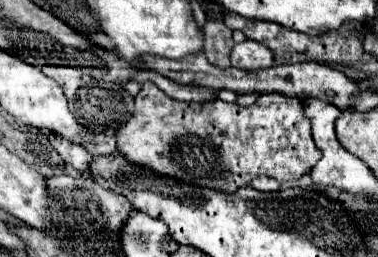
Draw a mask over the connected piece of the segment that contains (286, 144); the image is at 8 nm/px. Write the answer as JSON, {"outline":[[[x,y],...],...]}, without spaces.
{"outline":[[[145,83],[137,93],[133,117],[117,129],[117,149],[131,163],[225,193],[249,185],[259,175],[273,177],[279,183],[297,181],[321,157],[297,99],[269,93],[249,107],[219,99],[189,105],[171,99],[155,83]]]}

